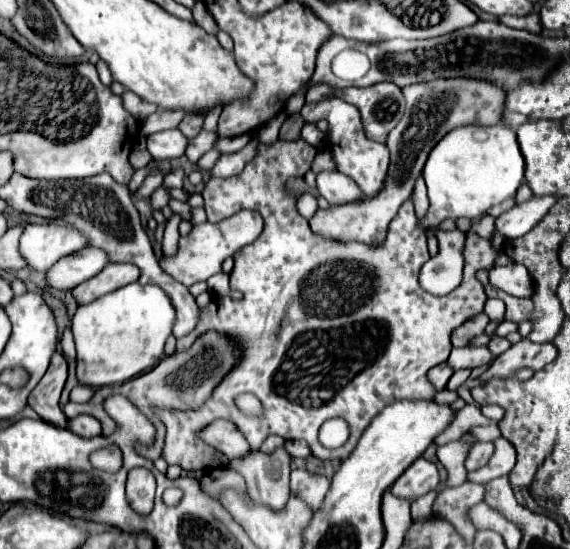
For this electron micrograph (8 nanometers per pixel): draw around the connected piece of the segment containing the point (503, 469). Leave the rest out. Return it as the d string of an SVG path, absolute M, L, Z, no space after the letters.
M496 440L494 442L494 454L490 458L490 462L476 470L474 472L474 482L480 482L480 484L486 484L494 478L500 478L500 476L508 476L510 470L514 468L516 464L516 450L514 446L508 442L508 440Z

